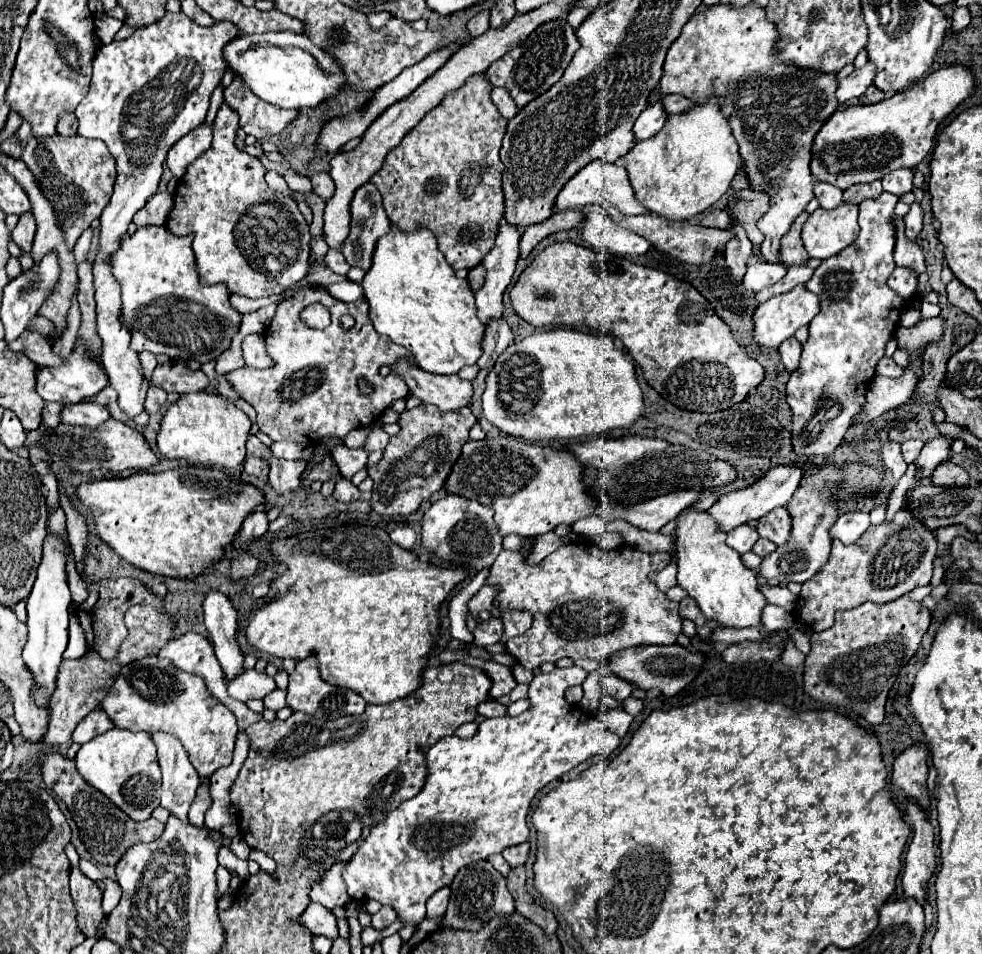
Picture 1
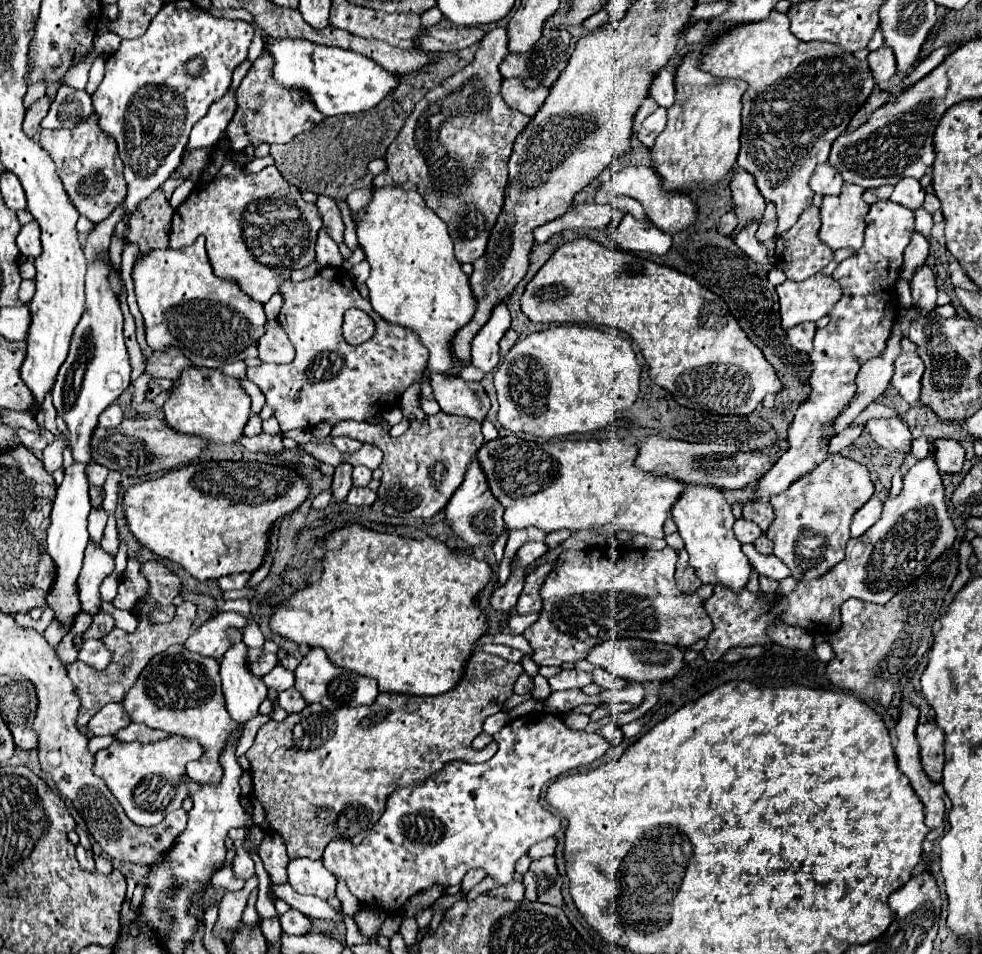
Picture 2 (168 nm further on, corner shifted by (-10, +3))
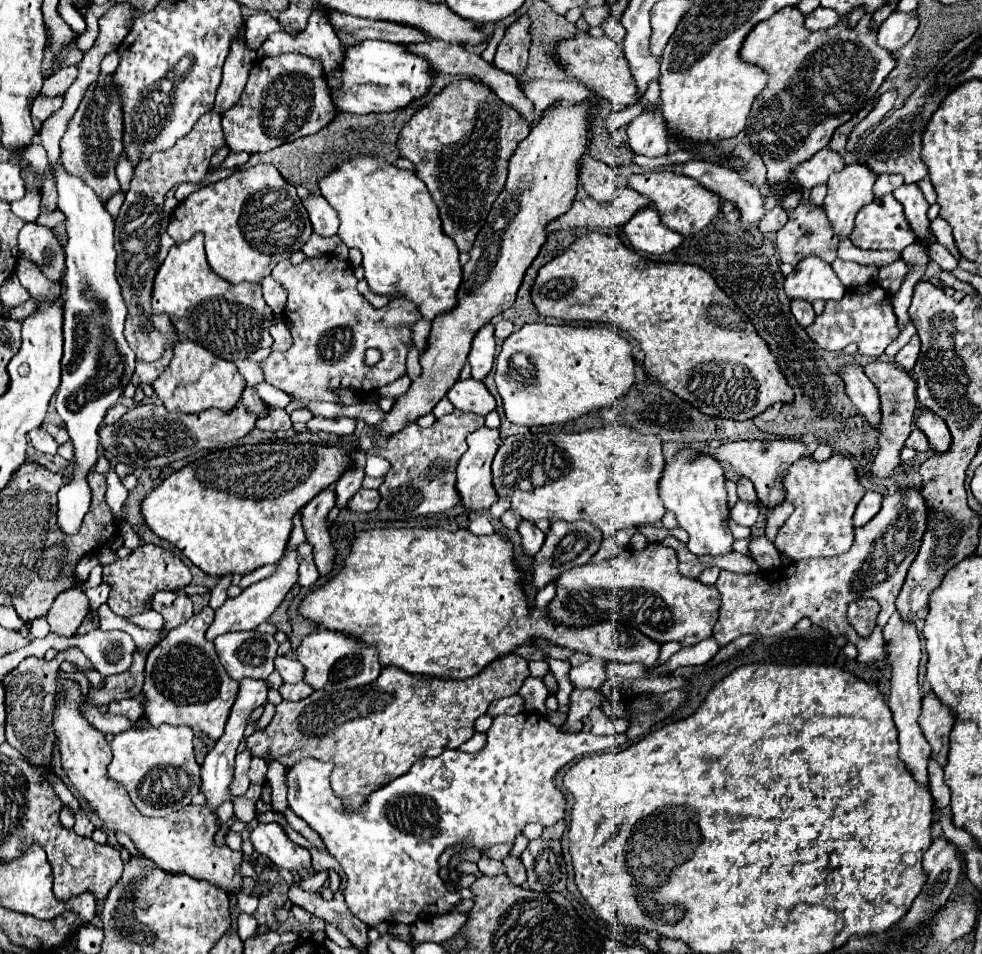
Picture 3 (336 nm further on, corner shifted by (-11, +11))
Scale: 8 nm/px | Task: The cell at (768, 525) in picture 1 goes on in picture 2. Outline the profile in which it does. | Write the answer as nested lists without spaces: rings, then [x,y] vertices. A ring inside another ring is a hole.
[[[747,501],[747,503],[743,503],[743,509],[745,509],[745,519],[751,519],[753,523],[757,523],[761,527],[761,531],[767,531],[771,521],[775,519],[771,505],[763,503],[763,501]]]

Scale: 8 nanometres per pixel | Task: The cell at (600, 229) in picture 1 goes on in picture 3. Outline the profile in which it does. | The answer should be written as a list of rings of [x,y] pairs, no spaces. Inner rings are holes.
[[[652,205],[636,213],[636,217],[632,217],[632,221],[628,221],[622,227],[622,231],[634,249],[646,251],[652,255],[668,253],[676,249],[684,239],[680,233],[660,223],[660,213]]]

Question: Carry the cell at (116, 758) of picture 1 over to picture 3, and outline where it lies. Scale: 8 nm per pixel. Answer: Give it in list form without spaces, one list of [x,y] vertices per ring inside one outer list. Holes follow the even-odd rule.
[[[160,725],[150,729],[128,729],[112,739],[114,759],[108,777],[120,783],[142,815],[166,817],[182,809],[200,791],[200,765],[194,757],[194,731],[190,727]]]

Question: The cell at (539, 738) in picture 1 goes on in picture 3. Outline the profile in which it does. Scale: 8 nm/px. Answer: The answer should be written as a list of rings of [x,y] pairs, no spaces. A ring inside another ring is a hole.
[[[520,713],[520,715],[498,715],[494,717],[494,723],[492,727],[488,729],[488,743],[486,747],[480,751],[480,753],[460,753],[458,749],[452,749],[452,751],[444,751],[440,757],[426,757],[418,763],[412,765],[412,769],[408,773],[404,773],[402,777],[390,781],[388,785],[384,785],[382,789],[378,789],[376,793],[372,793],[368,797],[368,803],[366,807],[362,807],[362,811],[346,811],[346,807],[342,805],[342,801],[332,793],[330,789],[330,771],[332,771],[332,763],[322,763],[322,761],[316,761],[316,759],[302,759],[300,763],[296,763],[288,773],[286,773],[286,783],[288,783],[288,805],[290,809],[302,817],[312,829],[316,829],[316,833],[322,837],[324,845],[328,847],[330,855],[342,865],[342,869],[346,871],[348,875],[348,885],[346,885],[346,891],[344,891],[344,899],[348,903],[348,909],[358,917],[362,919],[368,927],[374,927],[376,923],[380,921],[394,921],[394,915],[408,915],[408,919],[430,919],[430,917],[436,917],[436,915],[445,915],[461,901],[459,893],[450,892],[444,881],[439,875],[440,867],[438,863],[438,857],[448,849],[448,847],[456,847],[460,843],[464,843],[464,851],[482,851],[484,847],[492,847],[496,843],[510,843],[514,845],[516,837],[522,833],[522,829],[528,825],[528,823],[540,823],[544,827],[550,827],[554,825],[556,821],[564,819],[564,813],[566,813],[566,799],[564,795],[554,787],[554,775],[556,771],[570,763],[572,759],[576,757],[584,757],[584,755],[590,755],[590,753],[600,753],[608,747],[614,745],[614,737],[600,737],[600,735],[594,735],[594,733],[568,733],[568,731],[562,731],[560,727],[552,725],[544,715],[540,713]]]

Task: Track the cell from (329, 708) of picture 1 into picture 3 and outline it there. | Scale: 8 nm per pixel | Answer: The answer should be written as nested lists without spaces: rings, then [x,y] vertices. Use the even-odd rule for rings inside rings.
[[[316,631],[304,637],[302,645],[296,651],[298,661],[304,665],[304,683],[312,685],[312,689],[324,689],[324,691],[340,691],[340,689],[356,689],[370,685],[378,679],[382,673],[382,665],[376,657],[376,651],[372,647],[362,647],[356,639],[344,635],[344,633],[332,633],[332,631]]]

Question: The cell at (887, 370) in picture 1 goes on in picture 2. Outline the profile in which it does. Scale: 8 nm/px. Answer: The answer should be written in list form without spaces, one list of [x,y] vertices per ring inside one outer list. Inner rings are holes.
[[[901,353],[895,359],[895,373],[891,383],[899,391],[899,395],[911,405],[919,405],[921,375],[923,375],[923,361],[917,353]]]

